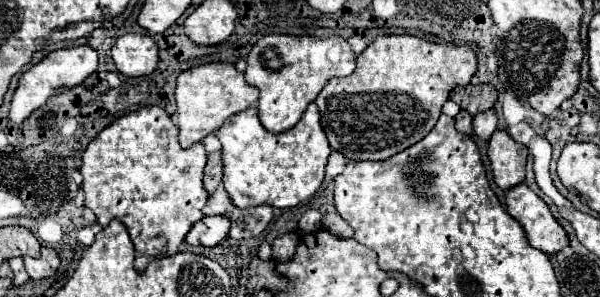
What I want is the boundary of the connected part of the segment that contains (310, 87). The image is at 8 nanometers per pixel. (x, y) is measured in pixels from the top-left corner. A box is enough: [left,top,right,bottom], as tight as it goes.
[245,34,355,134]

